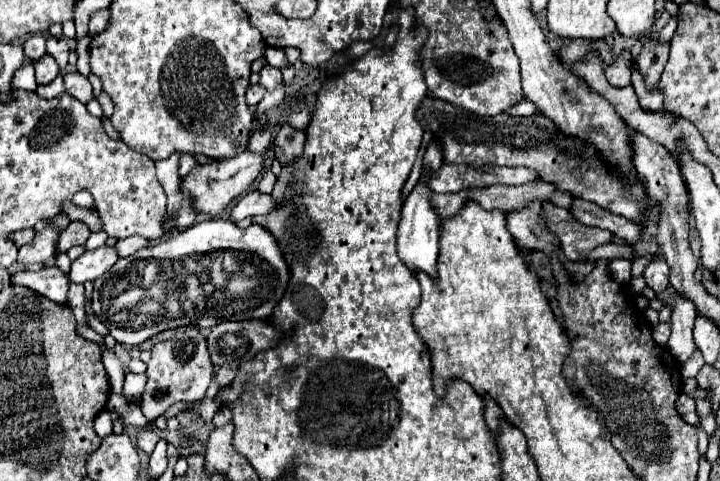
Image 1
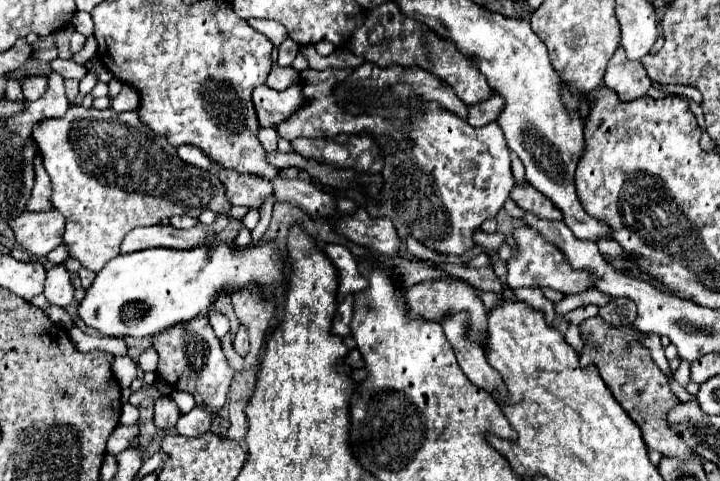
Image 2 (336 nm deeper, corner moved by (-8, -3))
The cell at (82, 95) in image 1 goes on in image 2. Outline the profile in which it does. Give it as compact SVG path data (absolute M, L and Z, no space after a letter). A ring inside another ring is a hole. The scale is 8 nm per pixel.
M55 59L51 61L51 67L53 71L57 71L61 77L65 79L75 79L75 81L81 81L85 75L87 75L87 69L85 65L79 65L75 61L69 61L69 59Z

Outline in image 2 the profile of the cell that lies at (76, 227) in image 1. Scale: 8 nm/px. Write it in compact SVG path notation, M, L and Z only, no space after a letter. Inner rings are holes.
M55 209L47 213L25 211L17 219L9 219L9 229L25 251L37 257L47 257L47 253L61 243L65 219Z

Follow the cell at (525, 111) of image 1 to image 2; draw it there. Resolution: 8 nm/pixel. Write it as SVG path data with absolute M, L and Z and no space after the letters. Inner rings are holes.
M493 95L491 99L471 105L469 107L469 123L471 125L487 125L487 123L497 123L501 109L503 109L505 101L499 95Z

